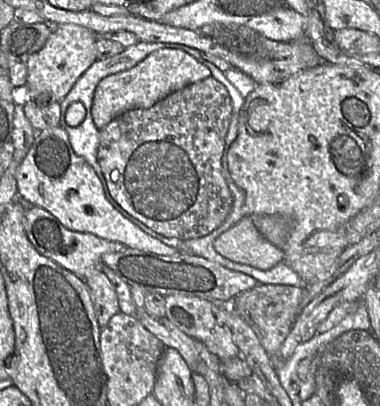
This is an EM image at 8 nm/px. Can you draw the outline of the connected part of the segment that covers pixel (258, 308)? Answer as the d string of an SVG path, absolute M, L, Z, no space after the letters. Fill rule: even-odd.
M259 284L237 295L232 300L236 311L254 329L270 357L276 355L288 336L297 316L297 309L303 298L303 292L304 287Z

